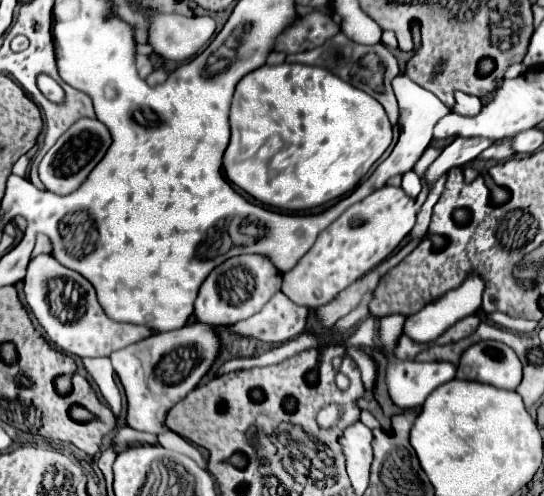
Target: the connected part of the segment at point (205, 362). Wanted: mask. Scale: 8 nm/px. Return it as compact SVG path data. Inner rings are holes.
M196 322L180 330L156 332L138 344L130 344L128 348L112 352L112 366L128 398L128 426L142 432L154 432L156 436L164 432L166 412L176 402L180 402L192 388L196 388L200 378L210 370L212 362L216 360L218 348L220 342L214 334L214 328ZM144 382L148 386L144 386ZM132 396L138 398L132 400Z

